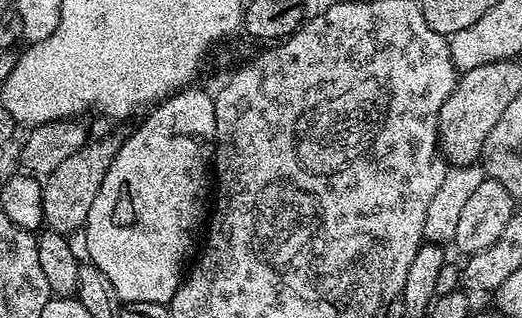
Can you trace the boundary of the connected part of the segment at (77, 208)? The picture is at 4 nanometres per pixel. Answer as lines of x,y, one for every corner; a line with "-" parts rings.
118,136
89,139
85,146
69,158
64,158
60,166
56,166
52,174
45,177
41,201
44,205
43,223
54,232
73,235
85,225
88,212
92,208
93,199
104,180
108,169
115,160
123,139

